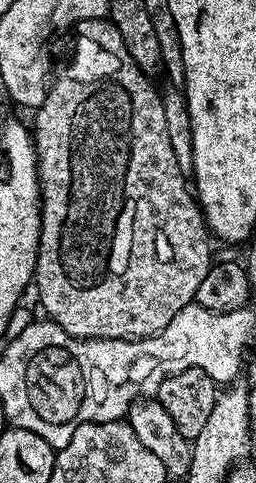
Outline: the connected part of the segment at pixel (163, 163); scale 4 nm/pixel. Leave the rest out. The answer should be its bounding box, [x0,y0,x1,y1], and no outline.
[32,19,215,339]

